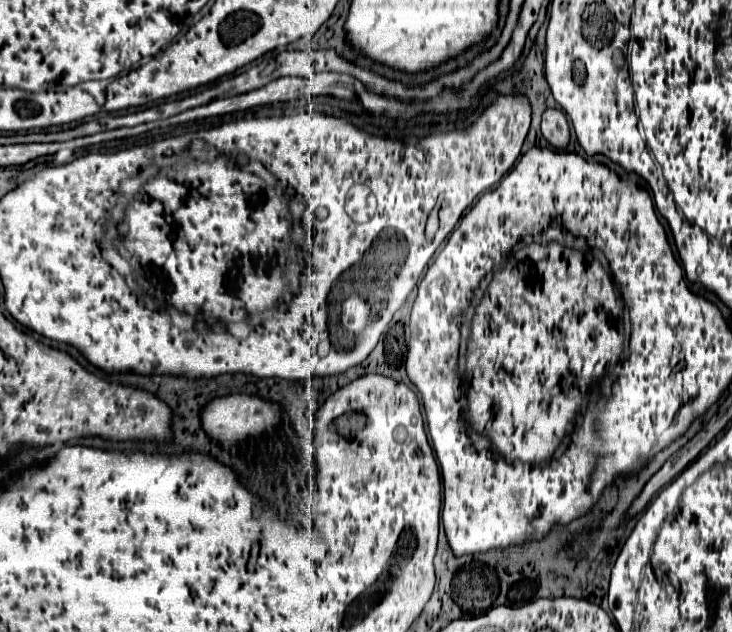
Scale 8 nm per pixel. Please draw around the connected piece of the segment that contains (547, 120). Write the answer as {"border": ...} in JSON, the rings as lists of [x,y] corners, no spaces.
{"border":[[[546,109],[542,115],[542,135],[556,149],[566,149],[570,143],[570,125],[560,109]]]}

